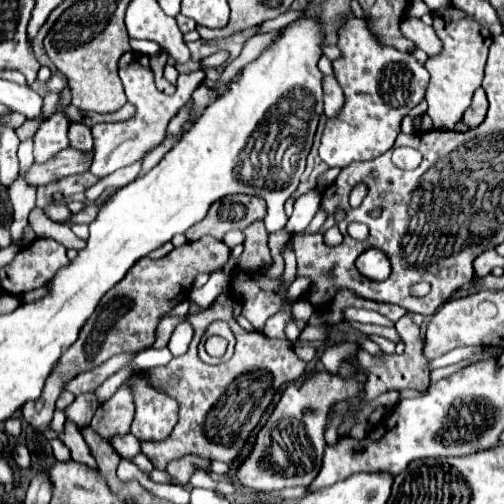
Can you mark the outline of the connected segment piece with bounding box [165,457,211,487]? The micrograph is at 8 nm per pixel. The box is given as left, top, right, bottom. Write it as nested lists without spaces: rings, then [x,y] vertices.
[[[183,457],[183,459],[177,459],[177,461],[171,461],[167,465],[167,473],[171,477],[171,483],[173,485],[189,485],[189,479],[191,475],[195,473],[195,469],[203,469],[203,471],[209,471],[209,461],[207,459],[199,459],[199,457]]]

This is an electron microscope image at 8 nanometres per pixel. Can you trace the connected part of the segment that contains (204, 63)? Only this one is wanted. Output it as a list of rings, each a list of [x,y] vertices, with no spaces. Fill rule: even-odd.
[[[219,51],[219,53],[211,55],[211,57],[201,59],[201,67],[219,67],[219,65],[227,63],[227,59],[229,59],[229,53],[227,51]]]

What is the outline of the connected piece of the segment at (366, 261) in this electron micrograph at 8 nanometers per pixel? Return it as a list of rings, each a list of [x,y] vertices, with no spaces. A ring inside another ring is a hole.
[[[369,249],[357,259],[357,269],[369,279],[383,281],[391,273],[389,259],[379,249]]]

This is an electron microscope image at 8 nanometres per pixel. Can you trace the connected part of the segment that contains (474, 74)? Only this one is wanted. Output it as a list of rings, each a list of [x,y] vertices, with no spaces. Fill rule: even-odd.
[[[441,7],[433,13],[433,29],[443,43],[439,55],[433,55],[425,61],[425,69],[431,75],[425,101],[429,103],[427,115],[433,119],[435,129],[453,129],[461,121],[465,109],[471,105],[475,89],[483,81],[483,67],[487,61],[487,51],[491,45],[491,35],[465,11],[453,7]]]

